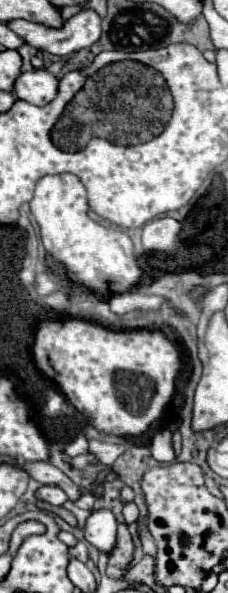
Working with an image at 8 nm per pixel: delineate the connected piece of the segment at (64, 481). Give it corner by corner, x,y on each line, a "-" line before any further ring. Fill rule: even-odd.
47,461
23,463
21,469
23,469
31,479
35,479
35,481
39,481
39,483
43,483
43,485
57,485
57,487
61,487
61,489
67,493
69,501
77,501
77,499
83,495
81,489
79,489
63,471
59,471
57,467
53,467
53,465
47,463

